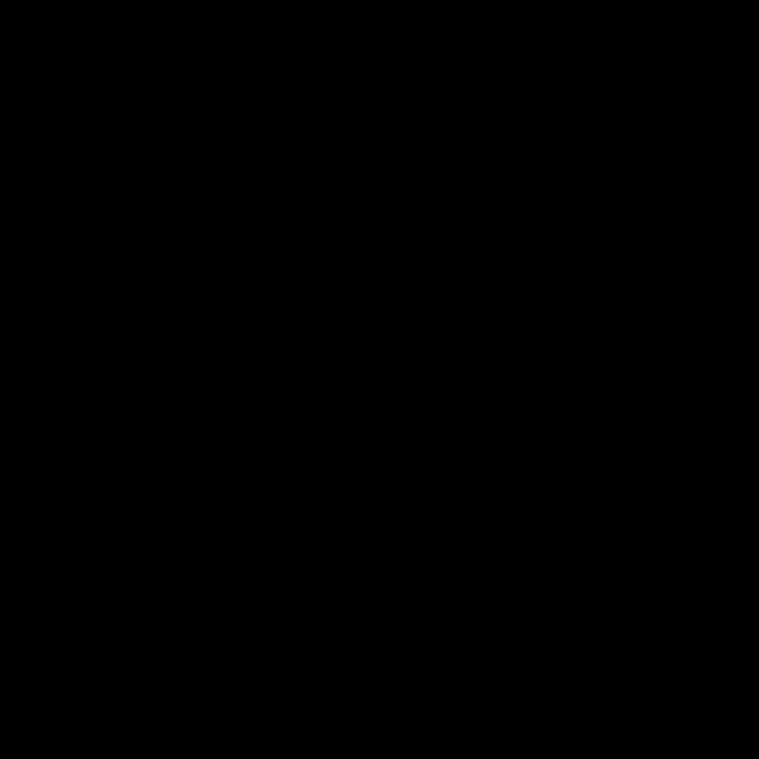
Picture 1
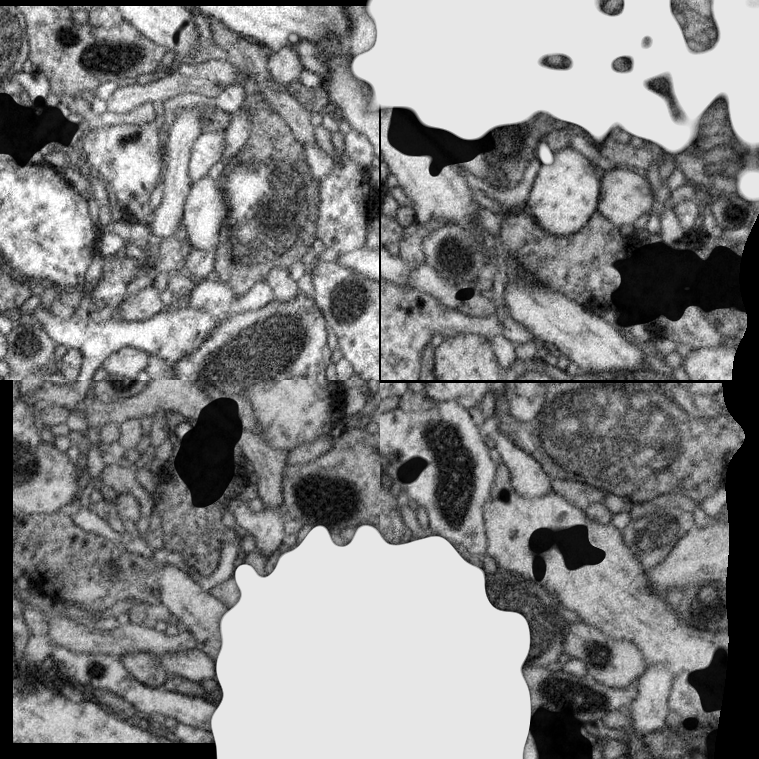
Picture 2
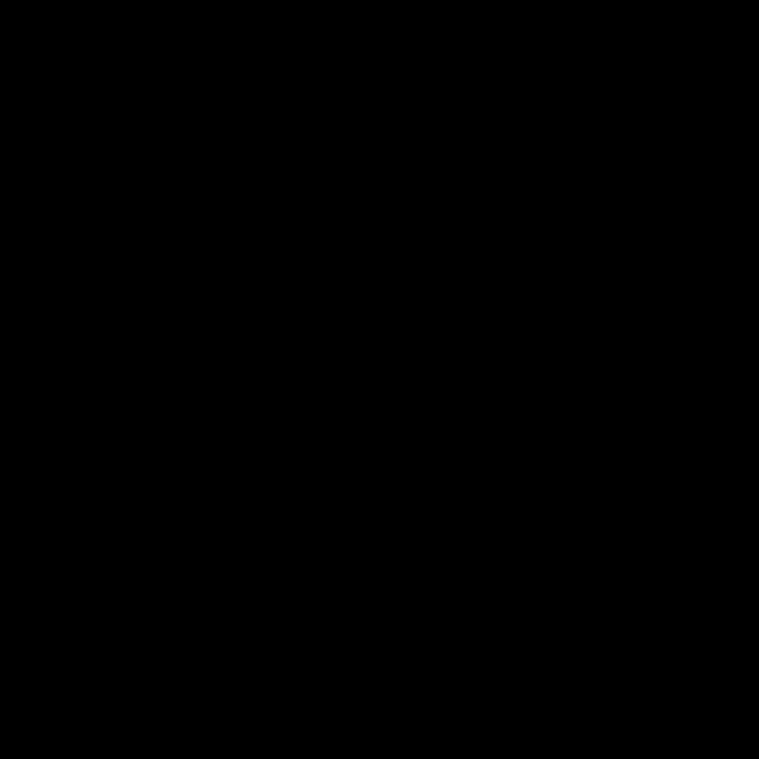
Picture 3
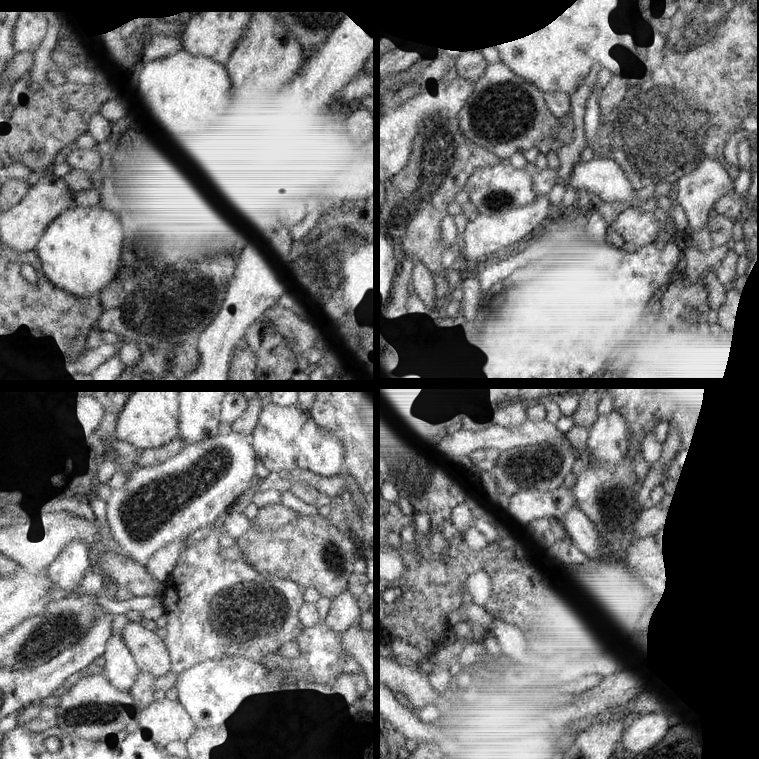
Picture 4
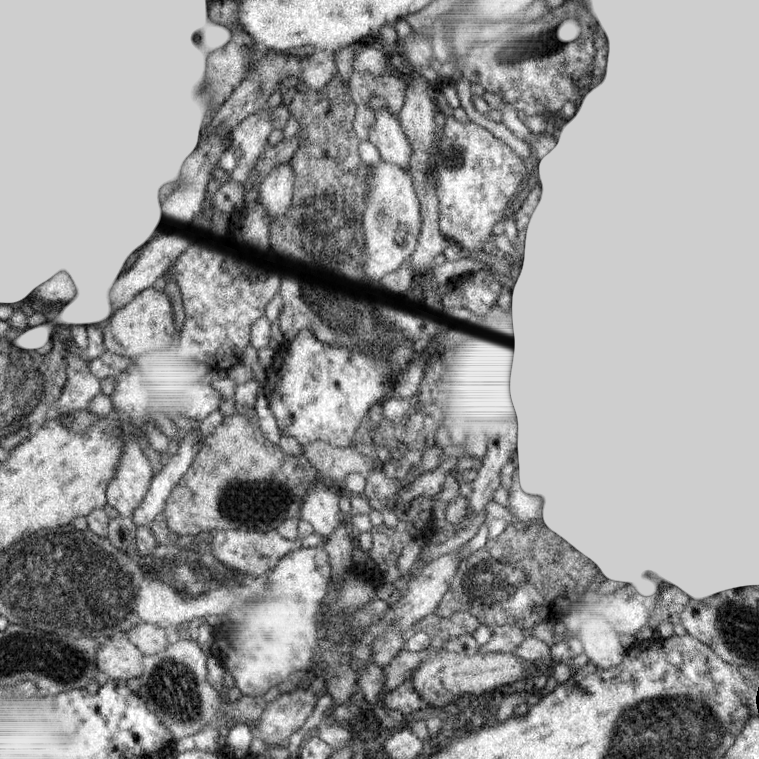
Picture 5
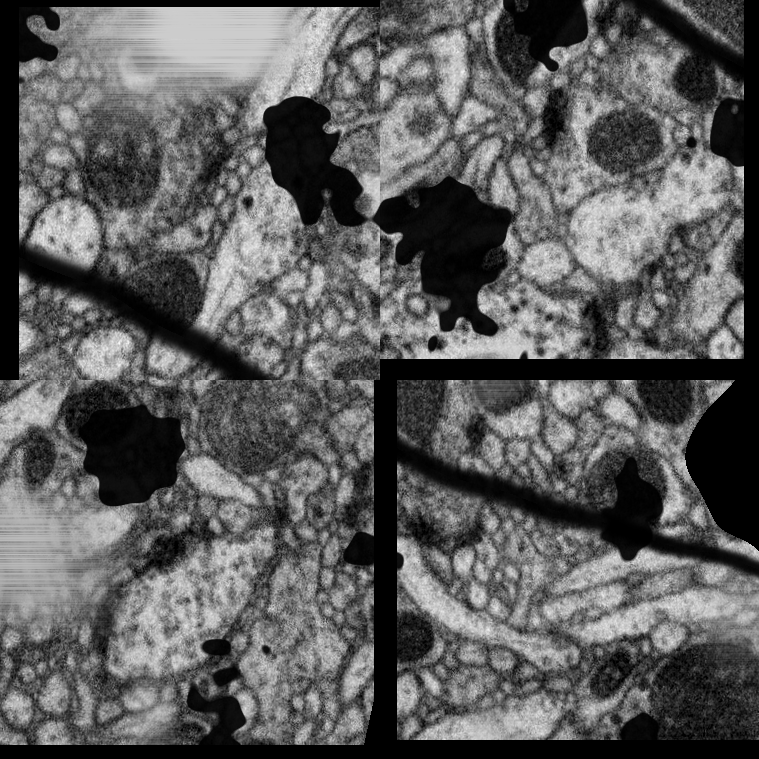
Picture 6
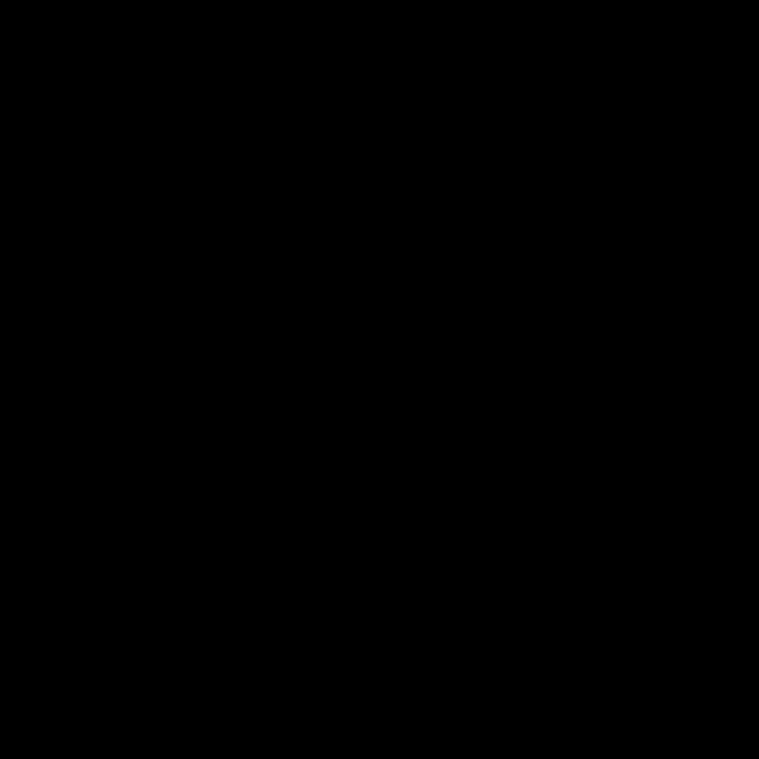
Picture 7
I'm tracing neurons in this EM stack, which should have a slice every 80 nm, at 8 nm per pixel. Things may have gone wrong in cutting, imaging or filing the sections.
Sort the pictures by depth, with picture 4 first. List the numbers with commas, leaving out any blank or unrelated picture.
4, 6, 2, 5

